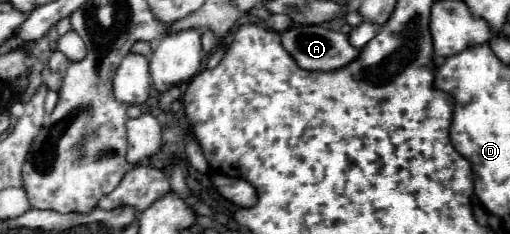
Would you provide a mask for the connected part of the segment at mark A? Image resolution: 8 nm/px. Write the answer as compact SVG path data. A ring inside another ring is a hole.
M292 26L282 34L282 46L304 70L332 72L358 56L346 34L324 26Z

